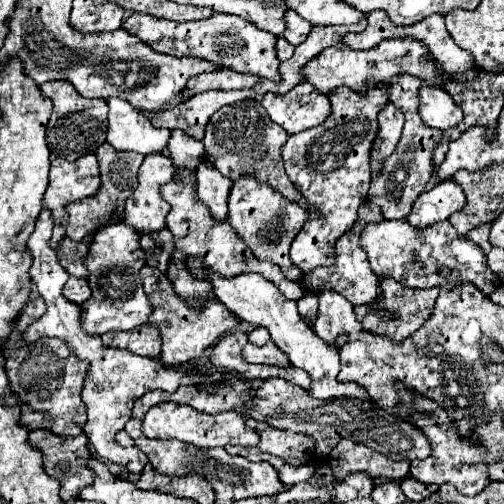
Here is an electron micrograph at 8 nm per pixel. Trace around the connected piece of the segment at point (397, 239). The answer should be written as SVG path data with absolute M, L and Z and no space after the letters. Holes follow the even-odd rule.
M407 221L371 223L363 229L359 245L367 253L371 269L379 277L391 277L405 287L431 289L431 287L435 287L435 281L439 281L441 287L451 289L451 287L457 287L457 285L463 285L463 283L473 283L487 297L497 287L497 279L495 279L493 273L489 273L483 251L479 251L479 247L471 239L459 235L451 227L449 221L435 223L435 225L425 227L425 229L411 227L411 223L407 223ZM411 257L417 257L417 261L411 261ZM439 265L449 267L451 275L441 277L437 273Z

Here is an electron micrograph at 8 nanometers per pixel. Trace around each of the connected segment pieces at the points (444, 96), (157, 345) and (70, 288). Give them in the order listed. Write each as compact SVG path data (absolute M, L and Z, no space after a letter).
M421 83L419 87L419 115L427 127L441 131L455 127L463 119L463 111L451 95L439 87L431 87L431 83Z
M139 325L133 331L109 332L101 336L107 346L113 345L117 349L127 349L141 357L159 357L161 355L161 335L153 325Z
M69 277L69 281L67 281L65 287L63 287L63 295L65 295L69 301L77 303L77 305L85 303L85 301L91 297L91 289L89 289L87 279Z

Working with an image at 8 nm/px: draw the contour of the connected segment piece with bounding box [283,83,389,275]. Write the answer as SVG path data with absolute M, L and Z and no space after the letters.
M369 83L367 95L359 95L349 87L337 87L329 95L331 117L315 129L289 135L283 145L283 165L291 183L307 199L309 219L291 243L291 261L303 275L311 275L317 267L335 263L335 241L347 233L359 205L367 199L371 173L369 155L377 135L377 115L389 103L389 89L381 83Z

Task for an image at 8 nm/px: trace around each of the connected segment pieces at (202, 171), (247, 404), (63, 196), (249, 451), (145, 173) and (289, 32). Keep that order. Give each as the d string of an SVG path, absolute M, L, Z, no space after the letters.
M203 161L196 169L198 199L209 205L213 217L217 221L227 219L227 197L229 197L233 183L223 177L211 163Z
M213 371L201 375L201 373L191 373L187 377L183 377L181 387L175 393L165 393L165 391L149 391L143 397L139 397L135 401L133 407L133 417L135 419L143 419L143 415L153 407L159 405L163 401L177 401L183 405L191 405L197 411L203 413L221 413L221 411L249 411L251 409L251 387L247 385L245 379L239 379L237 373L221 373L221 371Z
M85 155L81 159L77 159L75 163L69 163L65 159L55 159L51 163L51 173L49 173L49 187L45 191L45 207L53 211L53 219L55 219L55 227L53 227L53 239L51 239L51 247L55 249L57 243L63 239L61 233L65 233L67 227L67 211L65 207L73 201L81 201L85 197L95 195L95 191L99 191L101 187L101 179L99 179L99 165L97 165L97 157L95 155Z
M227 445L225 449L227 449L229 455L241 455L241 457L247 457L249 461L267 461L267 463L271 463L275 469L277 469L281 463L285 465L283 459L279 459L279 457L275 457L275 455L271 455L271 453L261 453L257 447L233 447L233 445Z
M163 153L147 155L139 169L139 187L127 199L125 223L139 233L155 233L165 227L169 203L159 195L159 185L173 181L175 165Z
M287 11L287 15L285 15L285 23L287 23L287 29L285 29L285 39L295 47L295 45L299 45L299 43L303 43L303 39L307 39L307 35L309 35L309 31L311 31L311 23L307 23L301 15L297 15L295 11Z

